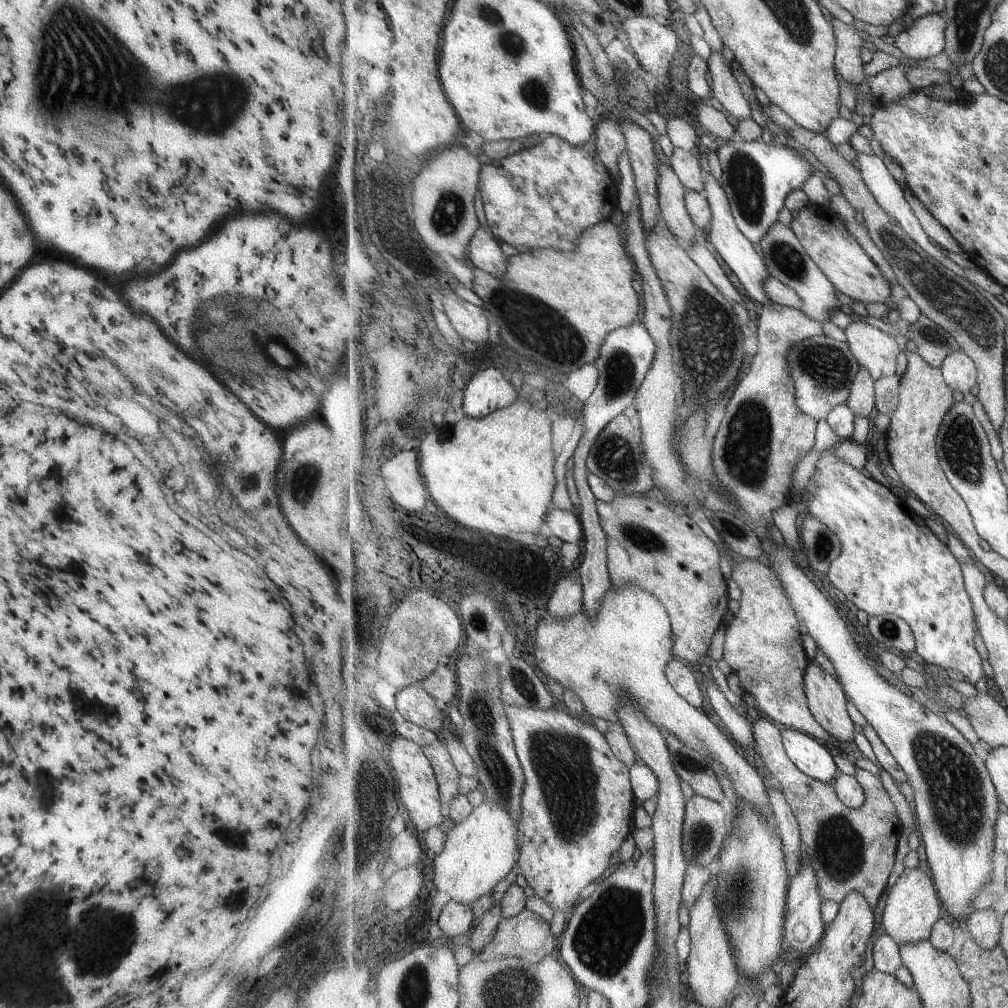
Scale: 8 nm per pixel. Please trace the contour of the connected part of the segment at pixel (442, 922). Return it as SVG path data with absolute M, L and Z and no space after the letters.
M450 900L441 911L437 924L443 932L445 939L459 934L470 934L477 923L475 914L473 914L473 905L466 905Z

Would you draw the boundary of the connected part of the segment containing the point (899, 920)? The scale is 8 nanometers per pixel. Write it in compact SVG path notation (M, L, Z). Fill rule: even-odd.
M905 868L887 894L881 922L884 932L892 936L900 945L911 945L929 941L933 926L941 916L943 916L943 902L933 876L927 876L925 871L918 868Z

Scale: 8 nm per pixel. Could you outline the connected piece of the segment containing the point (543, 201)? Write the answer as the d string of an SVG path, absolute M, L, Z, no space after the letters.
M551 135L538 145L524 145L504 158L499 164L495 161L483 164L479 188L487 222L494 235L517 250L577 250L580 236L598 222L609 220L617 210L617 191L595 141L575 146L559 135Z

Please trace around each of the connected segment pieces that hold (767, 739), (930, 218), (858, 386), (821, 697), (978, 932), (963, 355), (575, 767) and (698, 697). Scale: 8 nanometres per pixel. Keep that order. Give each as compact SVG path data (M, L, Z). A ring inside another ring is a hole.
M757 710L754 713L757 718L754 722L756 750L761 753L766 770L780 783L787 802L793 807L802 832L802 850L817 870L823 900L842 903L849 893L858 890L874 909L895 866L897 844L904 829L903 822L897 818L897 806L881 778L858 768L856 777L866 789L866 801L859 808L848 807L841 802L832 783L811 778L799 770L786 751L783 727Z
M911 187L906 188L906 197L909 204L913 207L917 218L921 221L925 232L939 244L940 247L949 252L957 254L965 253L962 244L945 228L939 220L933 216L933 213L921 202L921 199L913 192Z
M861 367L860 373L856 374L856 380L853 381L852 393L846 402L848 407L856 415L867 417L874 414L876 408L876 380L872 372L867 367Z
M827 662L825 667L819 668L815 664L808 664L805 671L805 692L808 696L808 703L812 710L813 716L817 719L817 722L821 723L824 730L827 731L830 736L835 736L839 741L848 742L853 741L855 738L855 723L849 716L849 708L847 708L847 696L843 688L843 685L839 684L829 672L826 672Z
M975 909L963 924L979 946L993 950L1001 940L1001 918L995 909Z
M962 349L952 352L944 360L941 369L947 384L962 394L971 392L971 388L978 384L976 362Z
M506 703L508 717L511 722L512 731L516 740L517 754L520 755L520 761L524 766L526 774L526 785L522 792L522 817L520 818L520 834L521 850L519 869L527 879L527 884L536 892L536 896L541 898L553 912L562 911L570 916L570 911L576 908L580 901L580 895L584 892L584 888L597 880L601 880L601 876L607 872L607 868L612 864L612 858L616 855L617 850L621 848L621 844L625 842L625 838L631 834L635 825L634 818L635 809L635 793L630 775L630 768L620 758L617 758L616 752L612 749L606 735L601 734L595 726L589 724L589 719L593 716L586 710L586 716L573 715L570 711L562 706L549 710L536 708L521 708Z
M675 658L668 665L666 671L668 679L677 689L677 692L686 698L693 706L703 709L706 707L705 694L701 690L701 684L695 676L695 672L691 670L689 663L686 664L681 658Z

